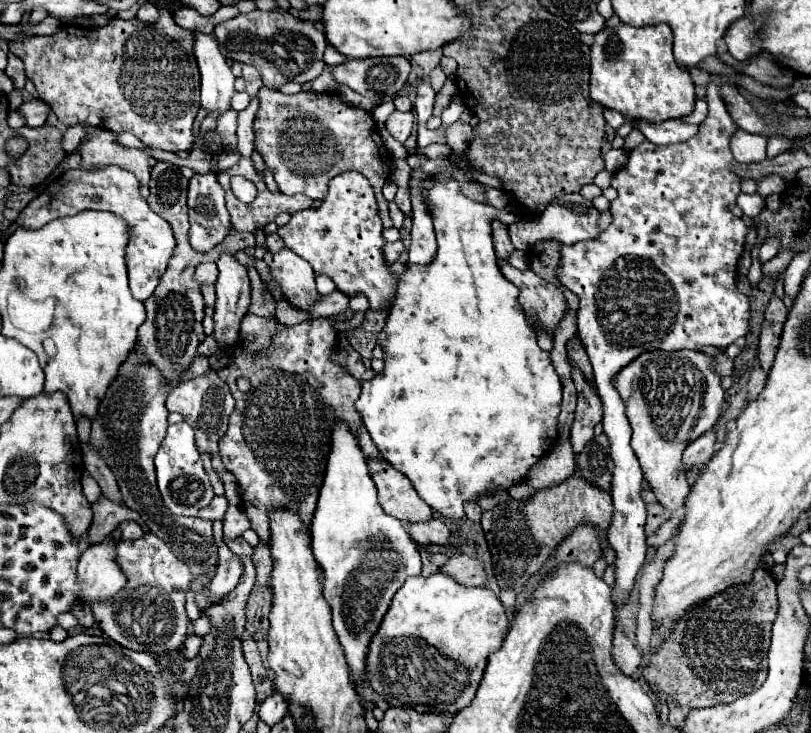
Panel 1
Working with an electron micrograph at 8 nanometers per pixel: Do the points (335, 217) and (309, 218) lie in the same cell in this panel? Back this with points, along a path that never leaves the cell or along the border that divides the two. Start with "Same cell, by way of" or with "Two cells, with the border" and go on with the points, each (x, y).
Same cell, by way of (321, 223)

